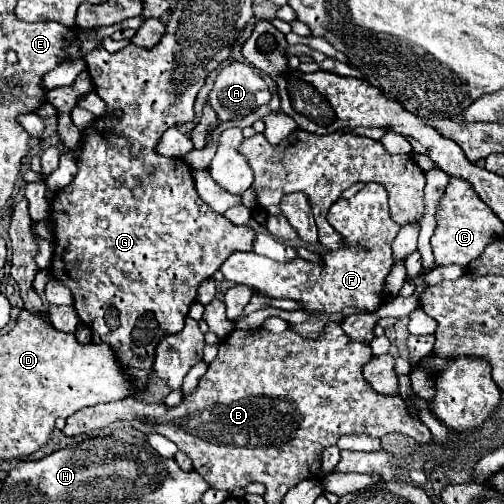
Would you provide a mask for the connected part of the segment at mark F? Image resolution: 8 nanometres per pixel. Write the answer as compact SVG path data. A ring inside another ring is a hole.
M366 183L354 197L338 199L328 211L332 227L342 235L346 249L328 251L322 255L324 267L318 267L310 261L296 259L294 263L278 263L262 255L234 253L230 255L220 271L228 281L248 285L254 291L262 291L276 299L296 299L302 301L306 311L318 315L308 323L290 325L302 337L318 337L322 327L330 321L342 321L340 311L344 307L360 307L366 311L376 311L382 305L382 287L384 279L392 269L392 241L398 233L398 225L388 215L388 193L378 183Z

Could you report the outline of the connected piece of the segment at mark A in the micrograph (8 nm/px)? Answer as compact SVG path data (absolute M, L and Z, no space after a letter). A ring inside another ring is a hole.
M248 63L226 65L208 95L210 107L218 113L220 121L244 119L258 107L270 103L272 93L266 81Z

